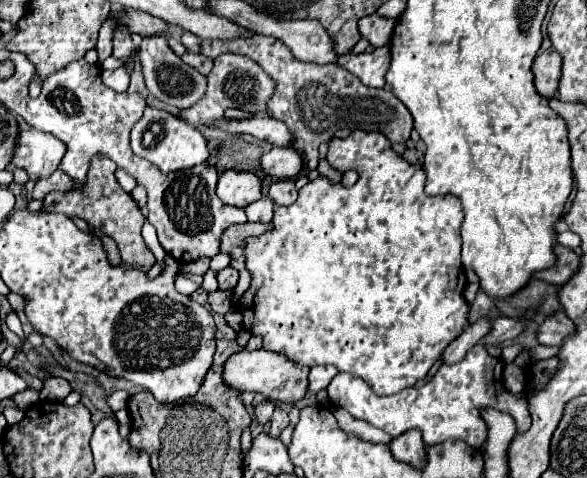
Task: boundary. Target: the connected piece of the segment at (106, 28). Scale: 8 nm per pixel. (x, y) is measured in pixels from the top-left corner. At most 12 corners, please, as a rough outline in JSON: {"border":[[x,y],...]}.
{"border":[[105,20],[99,30],[97,66],[111,56],[111,30],[115,20]]}

